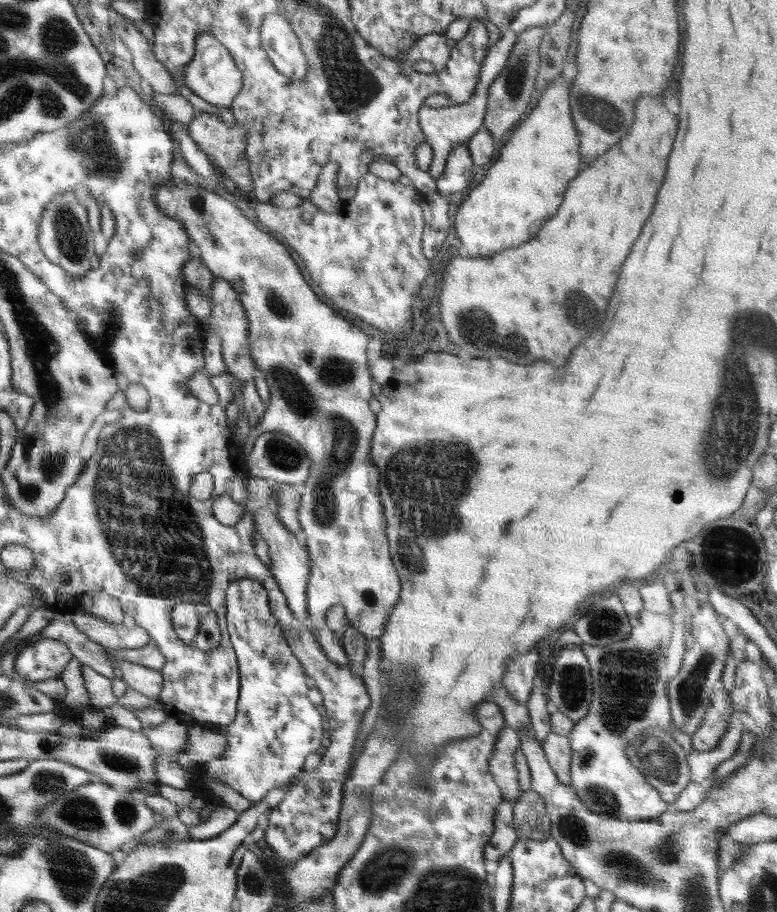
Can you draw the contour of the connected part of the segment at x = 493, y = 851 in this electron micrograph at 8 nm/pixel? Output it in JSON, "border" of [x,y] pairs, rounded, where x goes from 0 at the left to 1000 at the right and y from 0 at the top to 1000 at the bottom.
{"border":[[[647,877],[641,883],[636,896],[637,912],[633,914],[629,927],[623,934],[623,942],[628,945],[644,946],[646,940],[654,938],[665,923],[665,914],[660,906],[662,880]]]}

